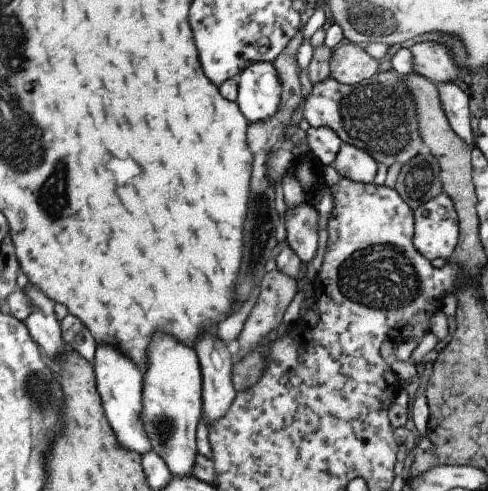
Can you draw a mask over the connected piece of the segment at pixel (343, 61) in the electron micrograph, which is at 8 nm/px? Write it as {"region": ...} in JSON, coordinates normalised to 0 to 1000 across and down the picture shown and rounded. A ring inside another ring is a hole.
{"region":[[[703,84],[682,100],[676,122],[680,155],[699,171],[730,173],[742,163],[775,151],[789,126],[762,118],[744,92]]]}

